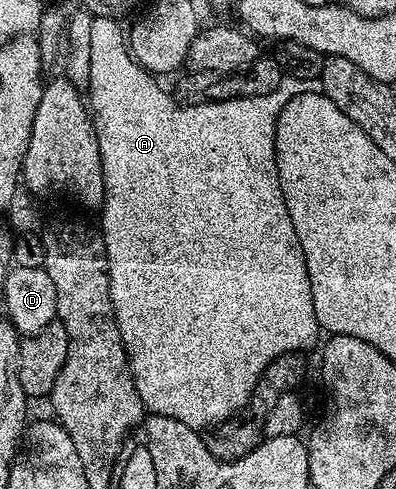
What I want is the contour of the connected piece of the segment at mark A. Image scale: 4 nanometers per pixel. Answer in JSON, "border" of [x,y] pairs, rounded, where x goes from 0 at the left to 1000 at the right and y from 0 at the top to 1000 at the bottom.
{"border":[[[240,35],[235,63],[235,200],[225,207],[237,262],[253,270],[258,294],[258,342],[263,344],[263,384],[268,399],[258,411],[253,476],[263,491],[273,556],[278,558],[278,611],[288,624],[293,663],[303,671],[311,710],[328,742],[343,802],[361,832],[379,847],[424,851],[510,883],[573,855],[588,855],[641,808],[649,775],[697,736],[720,724],[780,718],[780,699],[806,697],[808,669],[783,624],[783,575],[778,548],[768,540],[768,515],[758,491],[742,485],[737,442],[727,442],[727,417],[707,384],[697,344],[697,254],[717,213],[753,192],[801,192],[811,186],[811,157],[725,166],[674,192],[649,192],[634,200],[571,200],[561,209],[530,209],[515,217],[444,213],[442,202],[414,178],[399,178],[376,149],[323,115],[316,92],[301,94],[283,57],[285,39]]]}

